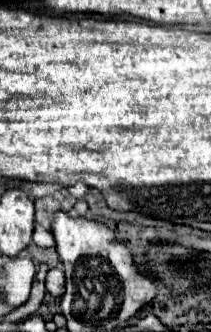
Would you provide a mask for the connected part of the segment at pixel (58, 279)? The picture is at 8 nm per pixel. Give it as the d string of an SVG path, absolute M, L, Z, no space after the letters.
M52 268L46 276L46 290L58 298L64 294L64 270L62 268Z

